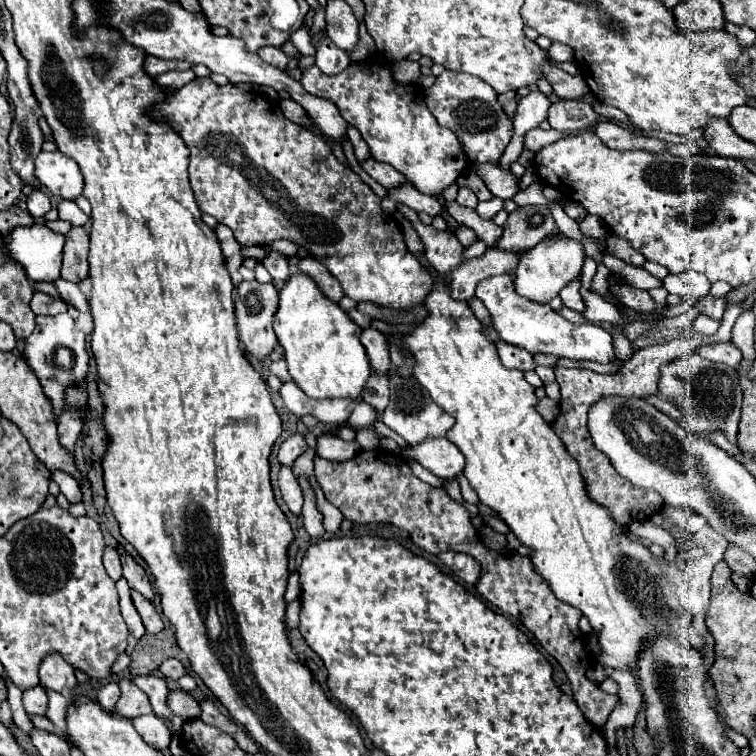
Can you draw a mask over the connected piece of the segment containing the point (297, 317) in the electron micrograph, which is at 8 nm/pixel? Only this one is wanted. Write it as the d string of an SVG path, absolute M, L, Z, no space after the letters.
M296 272L288 278L284 288L278 294L278 310L274 314L274 334L284 348L284 358L288 362L288 372L298 388L310 398L360 398L368 376L372 374L370 360L364 346L360 344L362 328L352 322L348 312L344 312L336 302L330 302L316 286L316 282L302 272Z

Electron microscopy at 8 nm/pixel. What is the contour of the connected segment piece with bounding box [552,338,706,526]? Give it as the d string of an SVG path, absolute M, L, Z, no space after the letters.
M684 338L684 340L672 340L668 344L662 346L650 346L644 350L636 350L634 356L626 362L626 366L618 372L618 374L598 374L592 370L582 370L582 368L564 368L564 366L556 366L554 368L555 378L560 385L560 416L552 422L554 432L560 432L560 440L564 442L566 450L570 452L570 456L574 456L580 464L580 472L586 480L586 488L592 500L596 500L598 504L606 506L614 520L622 526L628 526L632 520L646 520L652 514L660 512L664 508L662 496L654 490L642 490L632 486L632 482L628 482L626 478L622 478L614 466L610 466L608 458L598 452L590 440L586 422L588 422L588 411L598 398L606 396L606 394L616 394L616 396L628 396L628 398L642 398L648 394L656 394L658 388L658 380L660 380L660 366L664 366L666 362L672 362L676 358L688 358L692 356L700 346L704 346L706 342L700 338Z

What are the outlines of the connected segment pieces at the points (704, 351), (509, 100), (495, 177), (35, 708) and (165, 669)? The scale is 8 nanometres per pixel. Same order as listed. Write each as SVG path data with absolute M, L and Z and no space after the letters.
M726 342L726 344L714 344L714 346L704 346L698 350L698 356L710 360L710 362L722 362L722 364L728 364L732 368L740 368L740 362L742 362L742 352L732 344L732 342Z
M506 92L506 94L498 96L498 102L506 110L510 120L514 120L514 114L516 114L516 98L514 96L516 96L516 92Z
M474 164L474 168L494 196L502 200L510 200L518 194L520 180L510 170L502 168L500 164Z
M34 686L30 690L24 690L22 694L22 702L28 714L46 714L46 706L48 706L48 696L46 690L42 690L42 686Z
M176 658L164 660L164 662L160 664L160 672L162 672L166 678L172 678L172 680L178 680L178 678L182 678L182 676L186 674L186 670L184 670L182 662L180 662L180 660L176 660Z

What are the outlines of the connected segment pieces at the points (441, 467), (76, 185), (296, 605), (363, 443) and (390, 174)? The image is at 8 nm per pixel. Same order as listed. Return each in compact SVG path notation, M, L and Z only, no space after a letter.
M428 438L418 446L404 446L400 448L400 454L446 480L452 480L464 470L462 452L446 438Z
M58 150L40 152L34 160L34 174L54 196L76 200L82 194L84 180L78 164Z
M300 600L290 602L286 608L286 630L288 632L298 628L298 612L300 612Z
M372 428L357 431L356 440L362 450L373 450L379 447L379 436Z
M374 158L366 160L366 162L362 164L362 168L364 168L378 184L382 184L384 188L398 188L398 186L402 186L402 184L408 182L408 180L406 180L398 170L394 170L390 164L376 162Z

